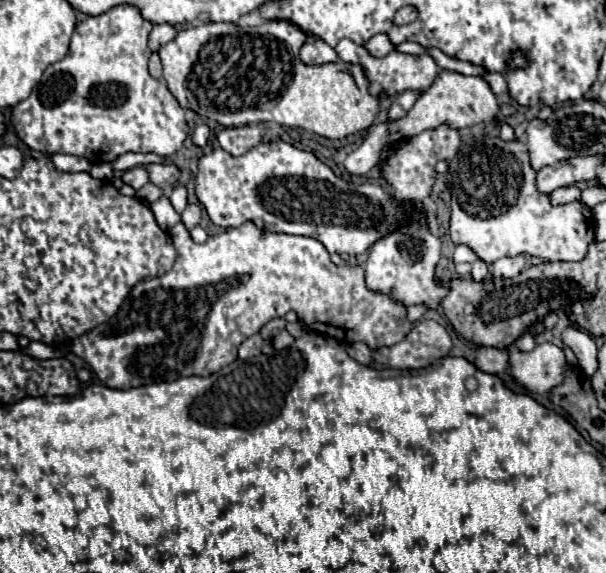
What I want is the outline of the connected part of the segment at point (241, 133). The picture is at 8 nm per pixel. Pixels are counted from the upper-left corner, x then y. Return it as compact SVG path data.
M240 126L240 128L224 128L218 134L218 144L230 152L232 156L240 156L262 142L262 132L258 126Z

